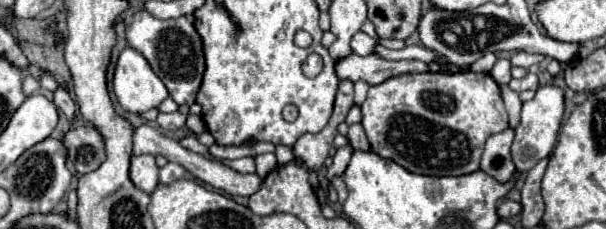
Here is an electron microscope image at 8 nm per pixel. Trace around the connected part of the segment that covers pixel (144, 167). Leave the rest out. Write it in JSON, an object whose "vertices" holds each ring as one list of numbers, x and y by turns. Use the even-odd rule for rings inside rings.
{"vertices":[[140,154,140,156,132,156,132,164,130,164,130,178,132,182,152,194,152,190,158,184,158,166,152,154]]}

